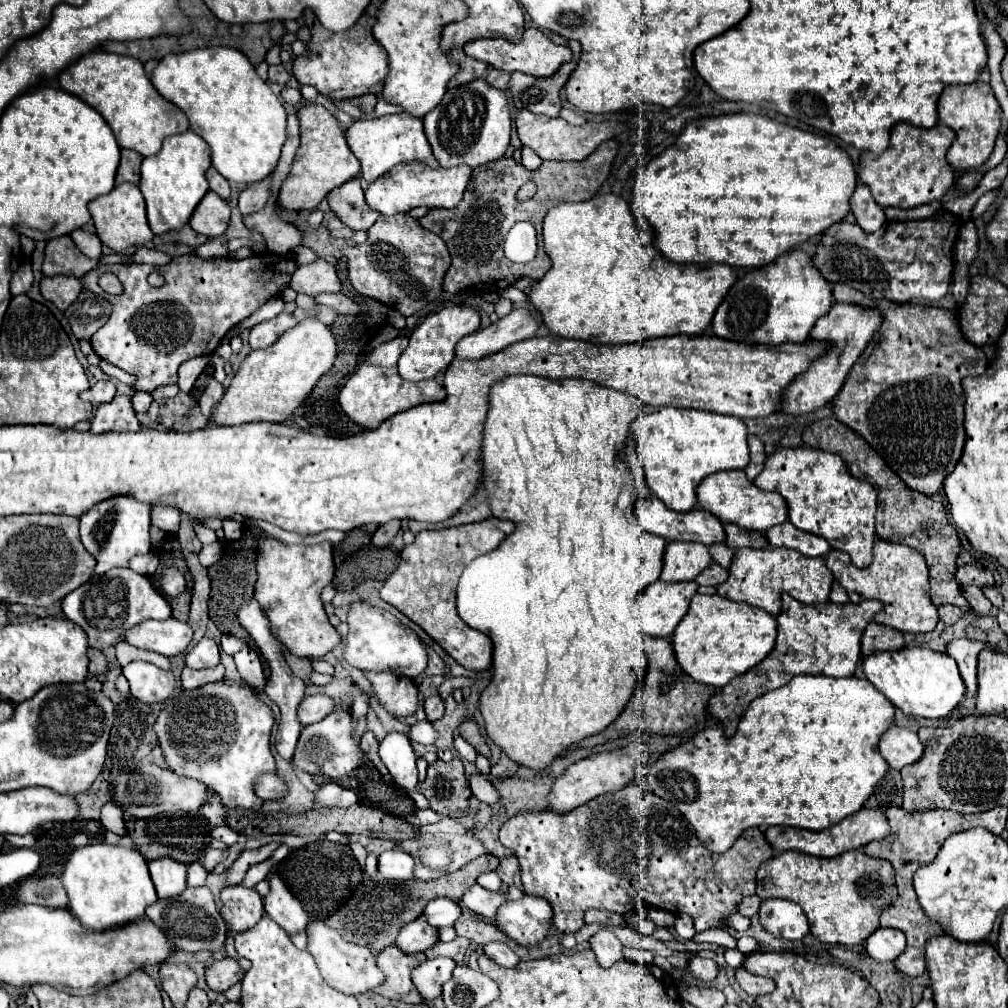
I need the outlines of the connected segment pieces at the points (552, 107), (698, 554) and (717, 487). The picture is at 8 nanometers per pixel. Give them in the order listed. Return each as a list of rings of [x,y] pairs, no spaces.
[[[575,40],[567,42],[573,51],[573,56],[569,64],[565,64],[557,76],[549,78],[537,78],[537,76],[527,76],[523,72],[513,72],[511,74],[511,96],[515,106],[521,110],[531,110],[535,114],[545,114],[545,116],[559,116],[561,112],[561,98],[559,92],[569,80],[571,72],[577,66],[577,60],[581,55],[581,44]]]
[[[669,542],[659,580],[693,582],[709,564],[711,556],[707,546],[693,546],[693,542]]]
[[[743,470],[733,472],[717,472],[711,474],[701,482],[697,488],[697,504],[719,518],[723,524],[737,524],[739,528],[753,530],[753,532],[767,532],[773,526],[779,526],[787,520],[787,504],[777,492],[765,492],[759,490],[753,482],[745,478]]]

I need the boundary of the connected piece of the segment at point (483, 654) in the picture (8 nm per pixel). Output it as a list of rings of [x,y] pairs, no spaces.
[[[487,518],[483,522],[465,524],[459,528],[447,530],[429,530],[417,534],[415,542],[405,546],[397,570],[385,580],[379,590],[381,598],[403,612],[409,620],[419,624],[457,664],[467,670],[487,670],[491,666],[493,644],[489,636],[469,628],[455,610],[455,586],[463,572],[463,562],[455,566],[447,564],[449,554],[471,554],[471,560],[495,550],[511,532],[515,530],[513,522]]]

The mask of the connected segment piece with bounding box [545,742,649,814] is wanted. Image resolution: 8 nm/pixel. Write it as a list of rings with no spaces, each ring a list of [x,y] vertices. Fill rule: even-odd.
[[[637,744],[627,748],[627,750],[615,750],[615,752],[603,752],[603,754],[597,754],[597,756],[591,756],[591,758],[585,758],[581,762],[575,762],[571,764],[553,784],[553,790],[549,792],[547,796],[547,808],[545,810],[551,810],[551,812],[557,812],[557,814],[569,814],[573,812],[575,808],[587,804],[589,800],[601,796],[601,794],[607,794],[607,792],[617,792],[621,790],[623,786],[627,786],[633,776],[635,776],[635,766],[641,764],[641,762],[647,762],[649,758],[649,750],[647,746],[643,744]]]

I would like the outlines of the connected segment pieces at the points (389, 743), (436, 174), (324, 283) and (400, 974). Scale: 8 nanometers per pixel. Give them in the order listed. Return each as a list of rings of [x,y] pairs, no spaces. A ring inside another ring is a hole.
[[[391,732],[379,746],[379,756],[387,766],[393,782],[403,788],[413,800],[417,808],[429,808],[427,800],[417,790],[417,766],[415,754],[411,748],[411,740],[405,734]]]
[[[421,162],[397,164],[389,174],[385,174],[369,184],[369,188],[365,190],[365,200],[373,210],[377,210],[385,216],[409,212],[411,208],[417,208],[417,206],[453,208],[461,202],[463,192],[471,180],[471,172],[473,170],[467,164],[453,166],[453,168],[429,168]]]
[[[317,258],[311,264],[299,266],[293,276],[289,286],[295,292],[303,292],[307,296],[313,294],[321,294],[321,292],[339,292],[341,290],[341,282],[337,278],[335,266],[323,258]]]
[[[397,946],[385,948],[377,956],[377,966],[381,966],[381,970],[385,972],[385,982],[375,992],[389,1000],[421,1004],[423,998],[411,982],[411,970],[417,968],[425,960],[427,958],[423,952],[409,956],[409,954],[401,952]]]

